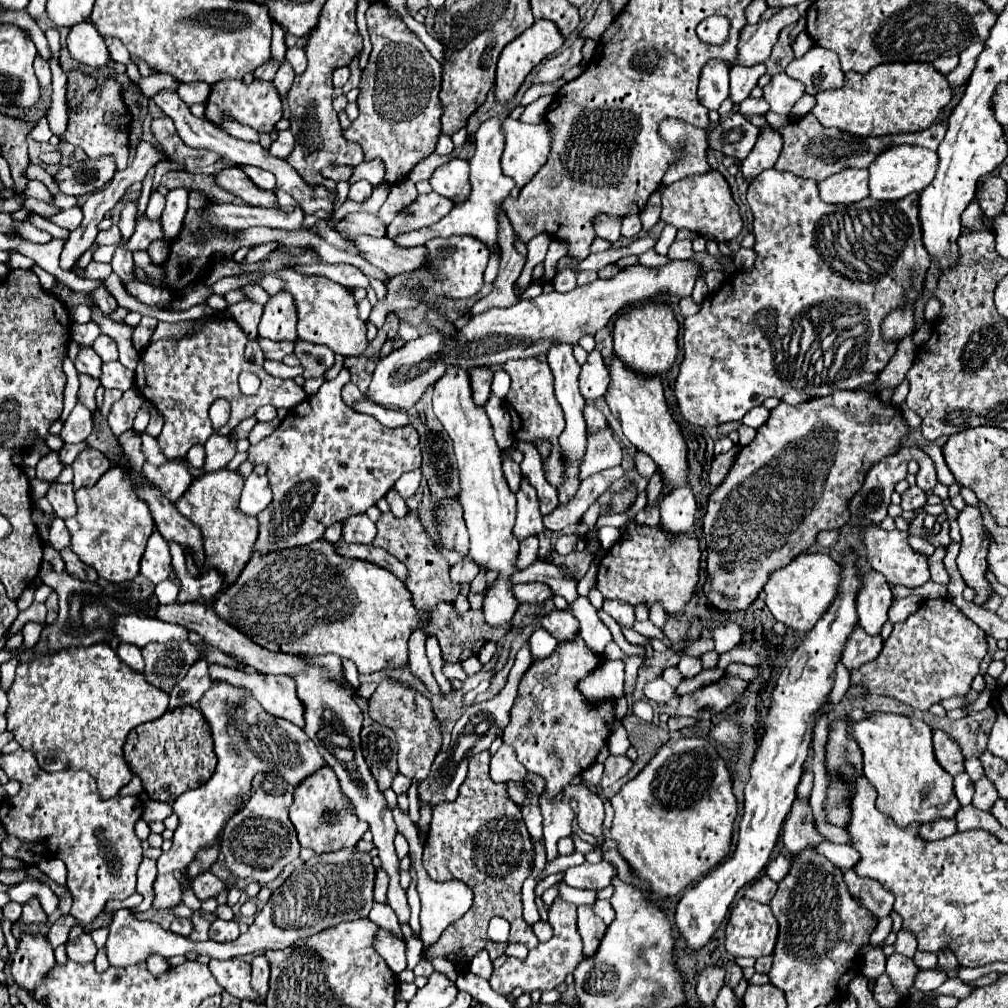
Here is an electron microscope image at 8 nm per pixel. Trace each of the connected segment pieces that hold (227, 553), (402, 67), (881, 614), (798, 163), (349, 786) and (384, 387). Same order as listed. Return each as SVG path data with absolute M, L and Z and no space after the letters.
M218 469L214 473L204 473L204 475L196 477L190 483L188 491L176 501L176 509L184 517L188 517L192 523L196 523L202 529L202 537L204 537L206 567L202 571L198 571L194 567L194 563L190 563L190 555L188 555L186 565L188 565L190 575L200 577L202 573L208 571L208 567L214 567L214 569L222 571L222 575L226 575L226 587L228 587L228 583L234 583L234 579L238 579L242 567L250 561L252 545L254 545L254 539L258 537L256 535L258 519L242 513L238 507L242 485L244 485L242 475L238 475L236 471Z
M376 1L368 7L366 21L372 53L360 81L360 115L342 135L362 147L364 161L380 159L384 163L386 173L382 183L400 183L422 159L436 151L442 117L438 99L442 69L416 33L404 23L392 23L384 1Z
M872 571L862 577L866 587L858 593L858 615L860 621L858 625L868 633L868 635L878 635L882 625L888 621L888 607L892 603L892 591L886 585L886 579L878 575L878 571Z
M808 113L800 119L790 119L788 125L776 129L782 135L782 153L774 165L778 171L790 171L802 179L814 179L822 181L842 169L868 169L868 165L888 147L898 145L898 143L908 143L908 145L922 145L926 149L936 151L938 143L942 141L942 135L946 133L946 125L934 123L932 127L916 133L900 133L900 135L882 135L882 137L858 137L846 131L840 131L836 127L822 127L818 119Z
M327 654L300 655L300 659L304 659L308 667L302 673L292 673L290 677L296 683L296 695L304 705L304 723L306 723L304 733L310 739L314 739L320 755L334 769L336 777L340 779L342 791L350 797L350 801L356 809L356 815L370 825L378 857L382 859L382 865L384 865L386 873L390 875L388 905L394 909L400 923L408 923L410 907L406 901L406 893L400 887L400 875L398 875L400 869L398 869L398 857L396 857L394 847L394 837L398 831L396 831L392 811L388 809L386 799L378 791L378 785L374 783L374 777L370 775L370 769L366 767L366 761L362 757L362 749L360 749L362 711L354 701L354 691L350 687L346 687L342 658L336 654Z
M672 261L670 265L658 269L634 265L608 281L596 279L594 283L576 287L568 293L542 293L536 299L520 301L508 309L488 309L472 315L470 321L450 337L452 343L448 343L442 333L432 331L378 359L370 383L370 399L378 405L392 405L406 411L420 401L428 385L434 385L448 367L492 367L510 359L544 355L550 343L576 345L582 335L594 335L598 329L606 327L610 317L626 305L646 303L658 295L690 297L694 281L700 275L702 271L698 271L692 261Z

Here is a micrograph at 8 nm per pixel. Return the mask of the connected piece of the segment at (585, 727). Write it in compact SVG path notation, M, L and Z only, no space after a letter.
M582 637L574 639L574 643L560 643L558 651L544 659L534 663L522 677L520 685L518 685L518 697L514 701L514 707L510 711L510 723L504 729L504 743L512 745L516 749L518 761L528 769L528 773L540 775L546 785L544 785L544 793L540 793L540 809L544 815L544 845L546 845L546 855L548 861L554 861L558 857L556 851L556 843L560 837L568 837L572 833L572 819L574 819L574 811L568 803L556 801L554 797L566 787L566 783L576 777L578 773L582 773L586 767L590 767L600 751L600 747L608 741L608 729L606 725L614 721L614 701L612 699L604 699L604 701L586 701L578 691L576 691L576 681L586 677L588 673L592 673L598 665L602 663L602 657L596 655L594 651L590 651Z

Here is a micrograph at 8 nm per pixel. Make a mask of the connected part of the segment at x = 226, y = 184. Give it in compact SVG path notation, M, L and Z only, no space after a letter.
M228 167L228 169L216 171L214 181L224 191L240 197L246 205L278 209L276 191L258 191L258 187L254 187L254 183L250 183L250 179L246 179L246 175L242 175L242 169L238 169L238 167Z

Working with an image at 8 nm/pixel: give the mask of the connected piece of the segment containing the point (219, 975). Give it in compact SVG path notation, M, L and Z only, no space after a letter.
M234 957L234 959L212 959L208 963L212 975L216 977L218 985L222 989L226 989L232 997L244 1001L252 1001L252 1003L264 1003L264 997L260 997L252 985L250 985L250 963L242 961L240 957Z

